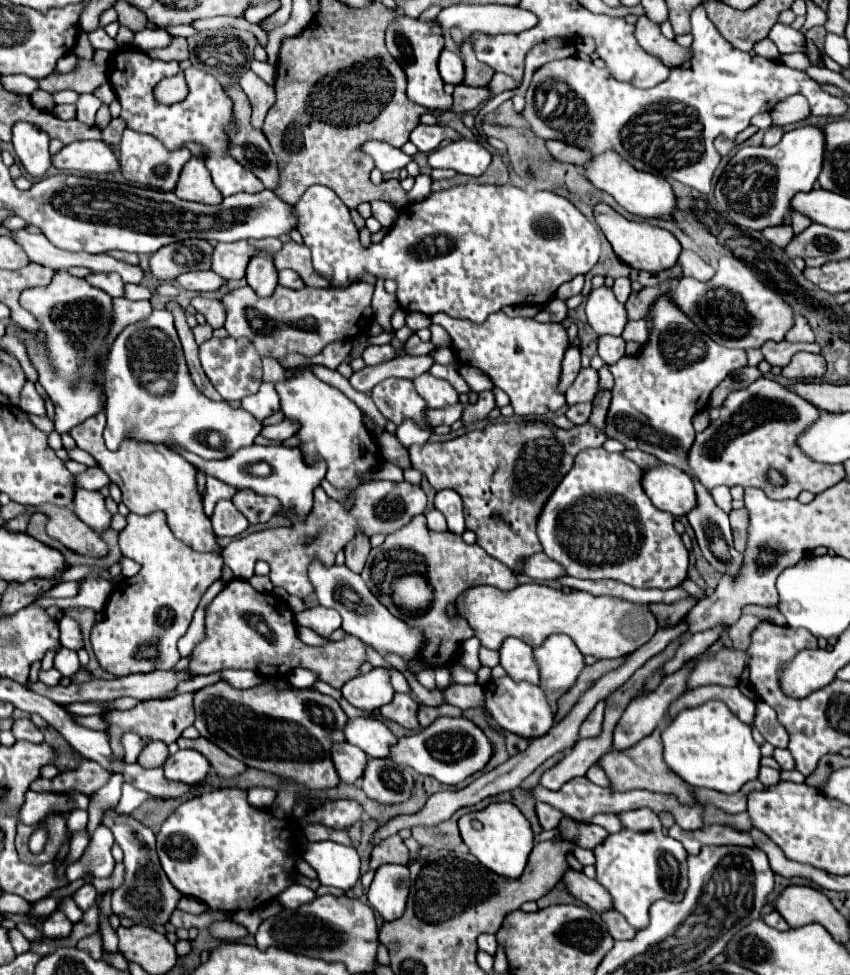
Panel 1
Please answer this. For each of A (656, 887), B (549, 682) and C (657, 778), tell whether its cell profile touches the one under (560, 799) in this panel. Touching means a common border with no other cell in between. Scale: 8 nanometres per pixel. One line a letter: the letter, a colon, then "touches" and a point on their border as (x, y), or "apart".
A: touches (640, 809)
B: apart
C: touches (655, 792)

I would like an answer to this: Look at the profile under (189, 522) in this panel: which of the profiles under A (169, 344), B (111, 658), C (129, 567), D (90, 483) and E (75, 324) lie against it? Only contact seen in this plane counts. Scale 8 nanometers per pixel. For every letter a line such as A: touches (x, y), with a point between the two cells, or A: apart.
A: touches (127, 437)
B: touches (173, 533)
C: apart
D: touches (104, 472)
E: touches (86, 420)

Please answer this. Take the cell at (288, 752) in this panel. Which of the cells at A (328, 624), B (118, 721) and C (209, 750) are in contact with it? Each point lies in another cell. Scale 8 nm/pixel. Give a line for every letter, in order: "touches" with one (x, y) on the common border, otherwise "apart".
A: apart
B: touches (194, 709)
C: touches (224, 750)

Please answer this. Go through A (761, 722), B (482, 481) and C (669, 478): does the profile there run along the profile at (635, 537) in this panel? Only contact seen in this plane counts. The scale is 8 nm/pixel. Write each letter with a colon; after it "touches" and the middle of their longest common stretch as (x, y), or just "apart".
A: apart
B: touches (555, 490)
C: touches (649, 497)

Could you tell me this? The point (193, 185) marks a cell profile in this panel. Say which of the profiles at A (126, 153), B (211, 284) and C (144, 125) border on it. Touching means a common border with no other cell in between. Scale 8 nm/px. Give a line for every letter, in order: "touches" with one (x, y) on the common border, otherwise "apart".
A: touches (179, 173)
B: apart
C: touches (212, 180)

